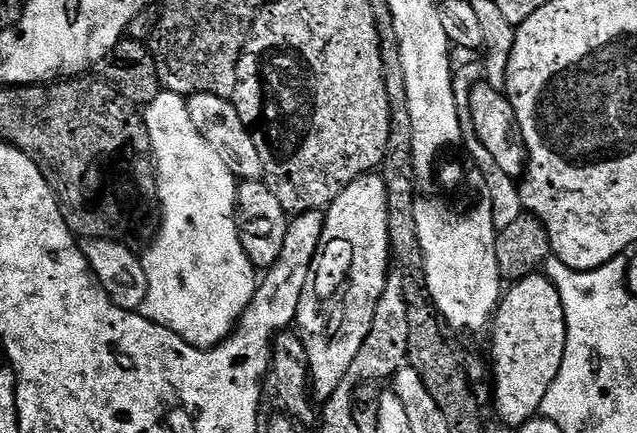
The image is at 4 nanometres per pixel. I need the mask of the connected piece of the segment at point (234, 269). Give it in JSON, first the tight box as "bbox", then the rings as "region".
{"bbox":[141,90,257,349],"region":[[[160,90],[156,99],[145,107],[142,116],[151,142],[161,218],[157,223],[157,234],[146,248],[148,251],[141,255],[147,282],[141,314],[150,323],[169,329],[190,347],[210,349],[235,330],[239,318],[253,301],[257,286],[257,268],[249,261],[235,226],[237,178],[193,125],[184,96]]]}

